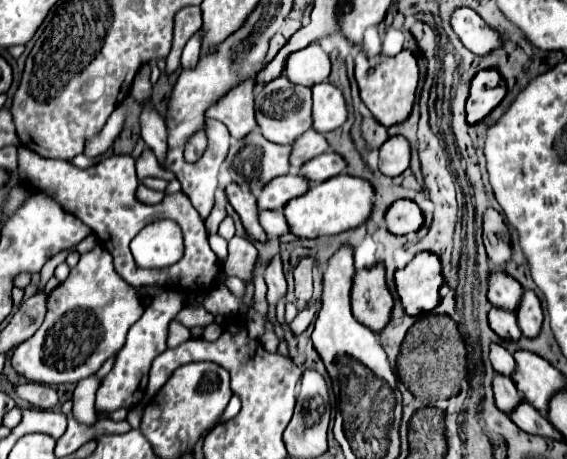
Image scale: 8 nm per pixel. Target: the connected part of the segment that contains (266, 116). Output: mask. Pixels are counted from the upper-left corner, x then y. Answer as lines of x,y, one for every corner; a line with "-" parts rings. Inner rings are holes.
281,75
279,79
261,87
255,95
255,113
257,113
259,129
269,141
279,143
279,145
293,145
293,141
297,141
297,137
301,137
301,133
305,133
313,127
311,107
313,107
311,89
293,85
285,75

